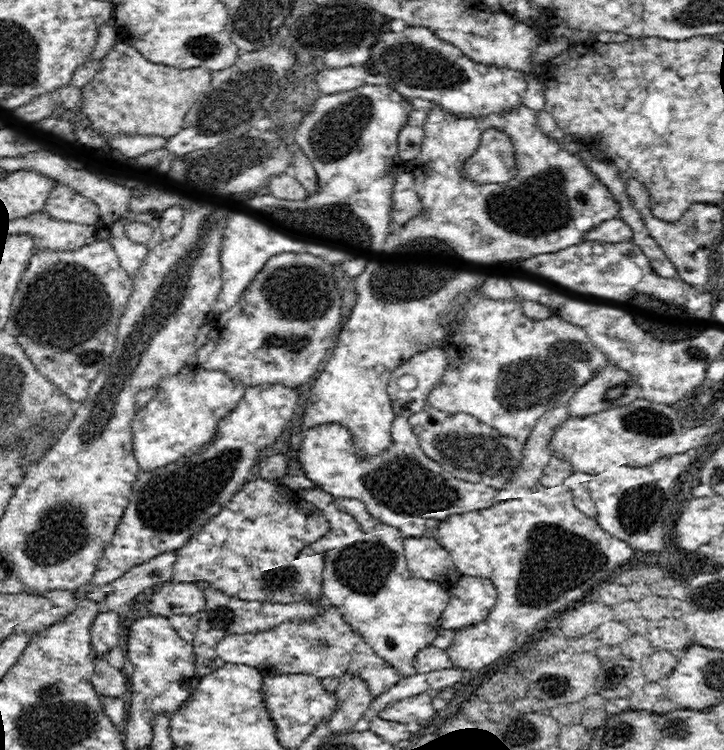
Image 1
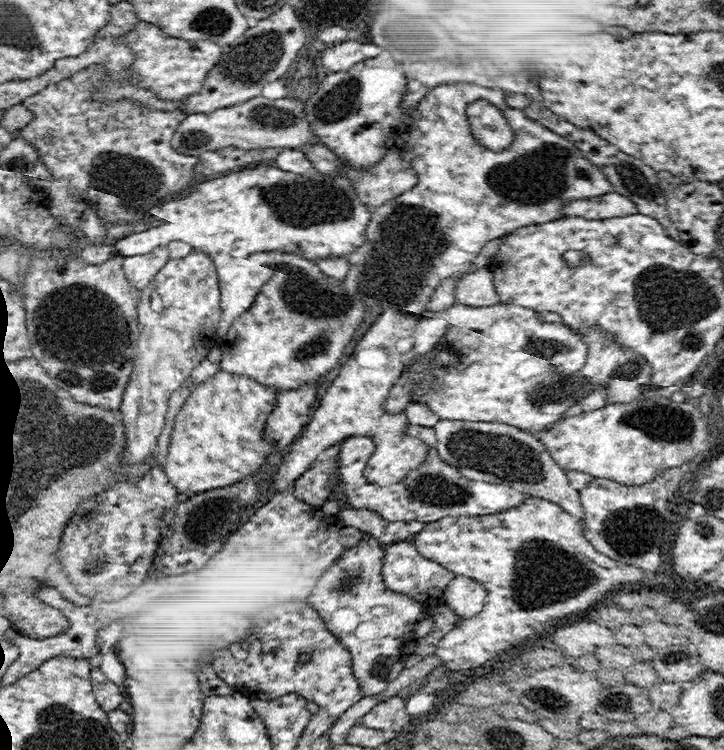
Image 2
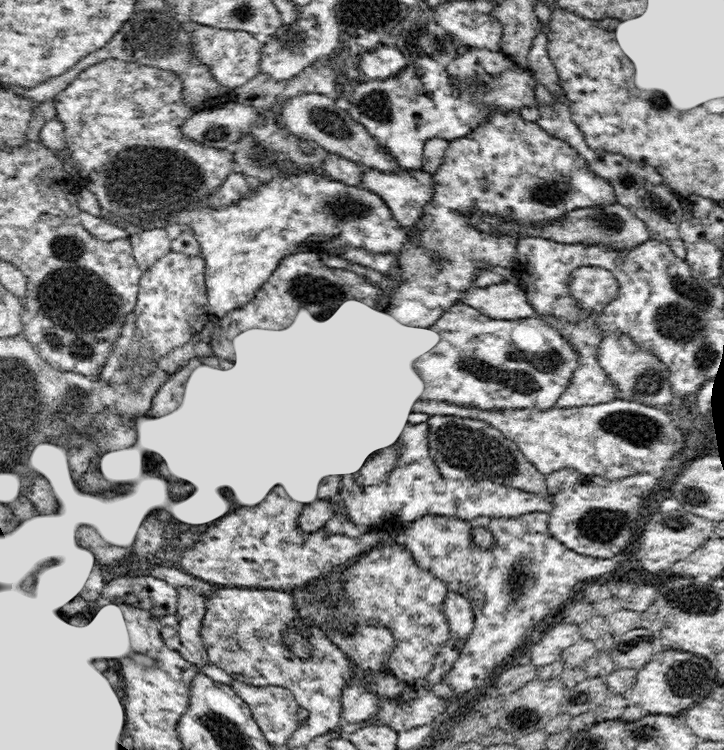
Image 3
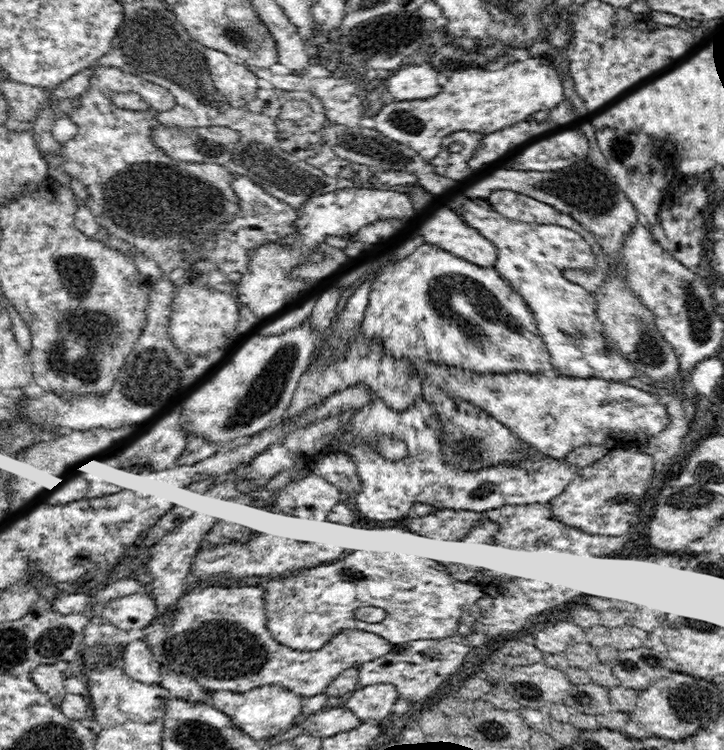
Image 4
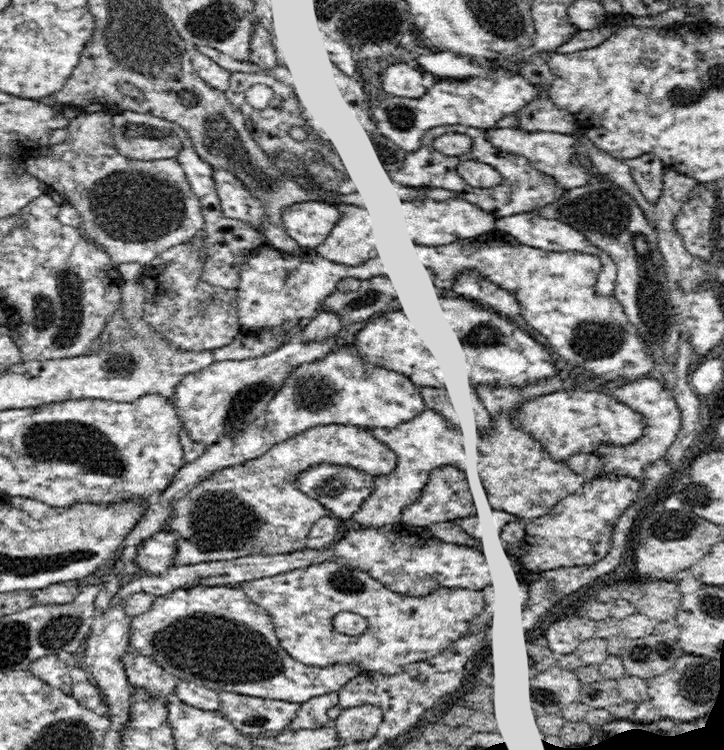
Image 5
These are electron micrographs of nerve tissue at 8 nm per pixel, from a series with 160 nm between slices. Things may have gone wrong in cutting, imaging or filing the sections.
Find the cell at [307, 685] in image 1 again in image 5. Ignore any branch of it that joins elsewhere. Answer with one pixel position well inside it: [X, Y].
[251, 715]

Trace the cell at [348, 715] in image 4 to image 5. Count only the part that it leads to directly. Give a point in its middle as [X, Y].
[308, 743]

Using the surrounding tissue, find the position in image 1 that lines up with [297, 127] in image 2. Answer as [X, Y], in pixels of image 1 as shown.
[298, 156]

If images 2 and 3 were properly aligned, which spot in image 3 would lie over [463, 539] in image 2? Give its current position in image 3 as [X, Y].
[448, 550]

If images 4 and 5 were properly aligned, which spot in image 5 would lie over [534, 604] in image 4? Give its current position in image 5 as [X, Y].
[548, 600]

